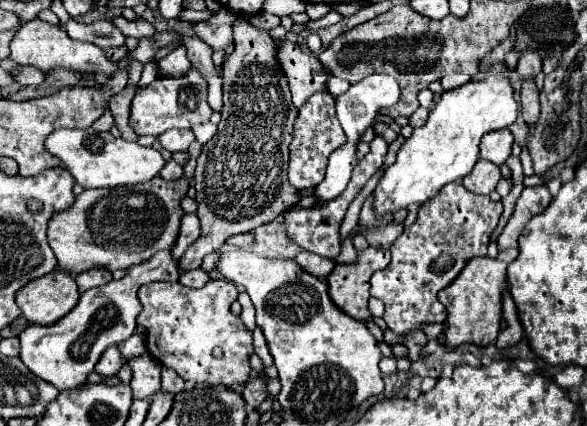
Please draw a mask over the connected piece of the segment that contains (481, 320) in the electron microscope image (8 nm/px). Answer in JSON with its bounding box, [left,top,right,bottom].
[437,248,519,350]

